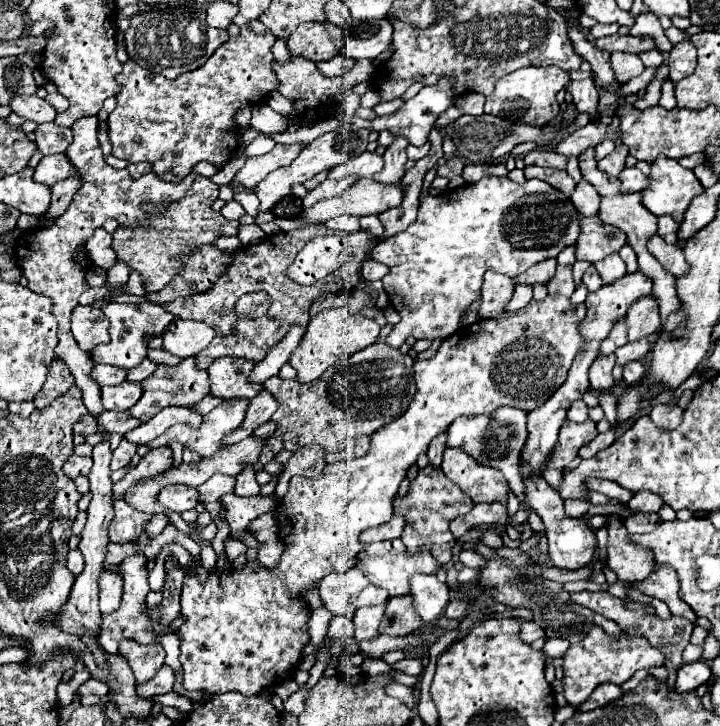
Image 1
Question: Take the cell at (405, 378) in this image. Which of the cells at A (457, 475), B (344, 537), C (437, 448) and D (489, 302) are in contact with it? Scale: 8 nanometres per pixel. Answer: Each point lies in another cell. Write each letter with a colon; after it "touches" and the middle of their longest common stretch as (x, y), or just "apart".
A: apart
B: touches (408, 404)
C: apart
D: apart

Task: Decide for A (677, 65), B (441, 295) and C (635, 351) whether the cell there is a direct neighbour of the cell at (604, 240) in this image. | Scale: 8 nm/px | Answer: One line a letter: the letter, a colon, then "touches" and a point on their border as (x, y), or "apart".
A: apart
B: touches (579, 230)
C: apart

